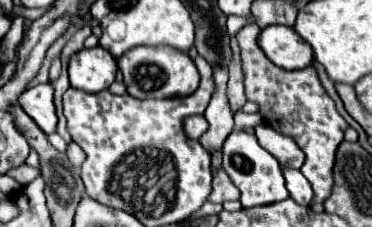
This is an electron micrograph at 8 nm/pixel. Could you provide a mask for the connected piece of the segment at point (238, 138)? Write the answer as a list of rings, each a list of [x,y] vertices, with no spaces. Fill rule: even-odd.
[[[246,131],[230,133],[224,141],[224,161],[222,167],[230,175],[232,183],[240,189],[240,203],[242,207],[256,207],[256,205],[268,205],[276,203],[288,197],[288,189],[284,185],[284,175],[280,163],[260,147],[258,139],[254,135],[248,135]]]

